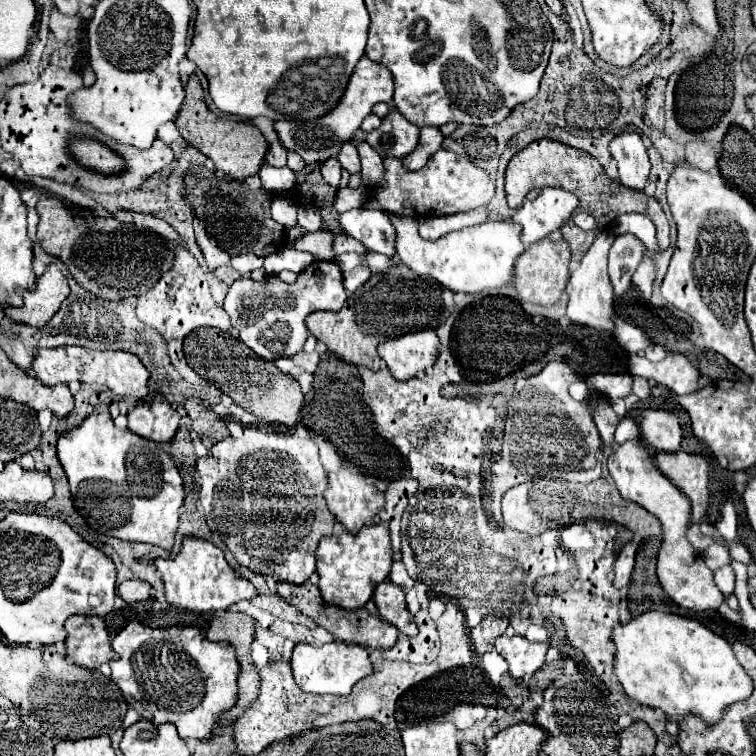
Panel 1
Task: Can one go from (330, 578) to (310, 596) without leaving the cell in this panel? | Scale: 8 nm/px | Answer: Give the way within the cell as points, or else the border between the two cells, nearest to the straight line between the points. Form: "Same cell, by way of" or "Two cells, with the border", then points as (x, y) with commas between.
Two cells, with the border (318, 585), (319, 590), (323, 595), (323, 598), (329, 604), (340, 606), (345, 610), (356, 610), (364, 607)

